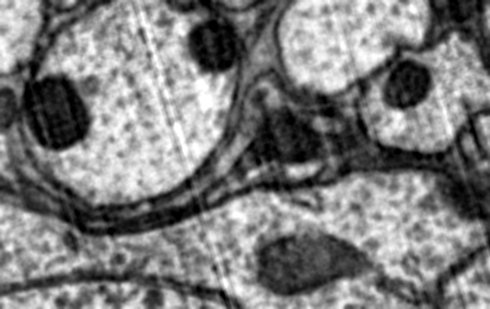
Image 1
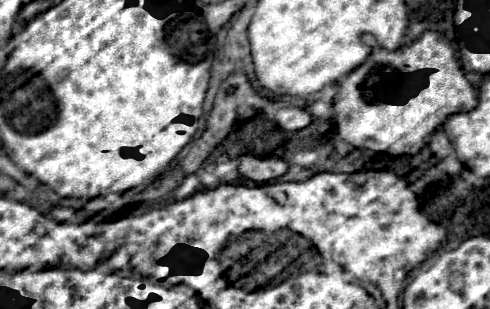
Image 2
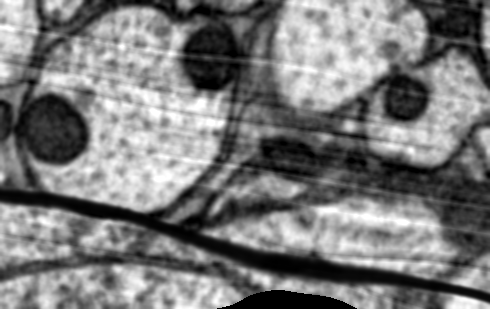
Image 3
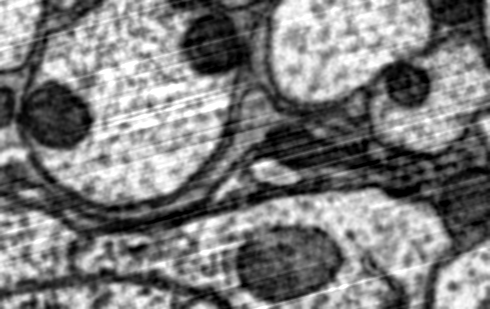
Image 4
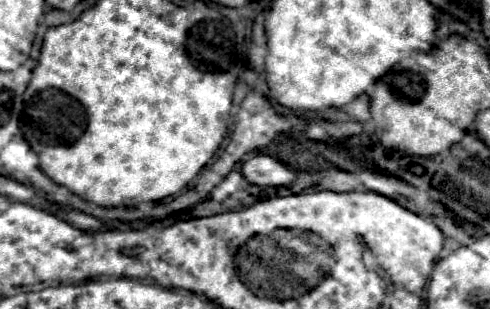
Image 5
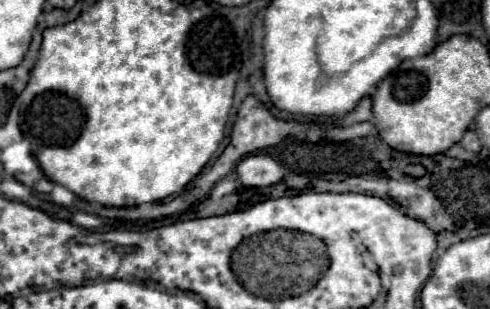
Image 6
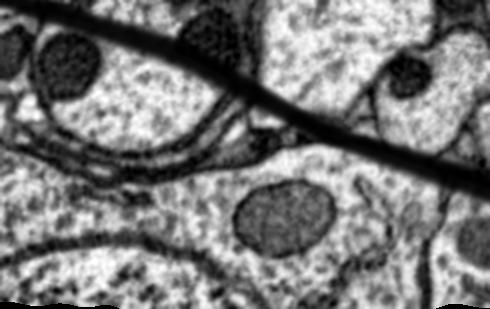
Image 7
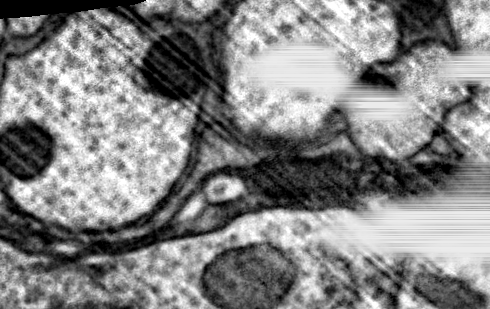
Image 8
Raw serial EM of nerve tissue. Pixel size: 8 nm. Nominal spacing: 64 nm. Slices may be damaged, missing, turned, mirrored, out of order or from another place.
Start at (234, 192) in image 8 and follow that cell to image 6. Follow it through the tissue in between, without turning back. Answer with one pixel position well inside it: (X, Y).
(256, 171)

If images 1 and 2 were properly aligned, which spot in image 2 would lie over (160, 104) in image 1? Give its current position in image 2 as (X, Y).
(132, 96)

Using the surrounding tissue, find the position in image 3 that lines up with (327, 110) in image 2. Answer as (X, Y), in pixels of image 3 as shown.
(352, 126)

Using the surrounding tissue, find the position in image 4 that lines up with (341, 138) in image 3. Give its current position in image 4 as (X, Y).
(344, 123)

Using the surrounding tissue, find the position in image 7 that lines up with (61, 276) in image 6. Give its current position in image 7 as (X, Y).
(69, 232)

